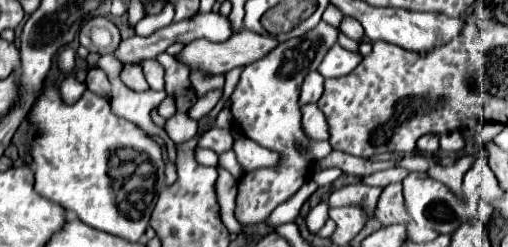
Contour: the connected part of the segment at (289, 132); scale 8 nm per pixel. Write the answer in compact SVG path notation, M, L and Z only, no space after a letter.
M321 21L309 33L297 39L289 39L279 43L269 57L247 65L241 73L241 83L237 83L231 95L231 115L233 123L241 129L241 133L261 147L279 153L279 163L271 169L255 169L245 173L239 179L237 199L235 199L235 219L241 225L259 225L263 223L271 211L291 199L301 185L311 175L309 165L317 159L323 159L331 153L329 141L313 141L305 135L301 125L301 109L299 109L299 91L305 79L305 73L311 73L319 67L325 53L337 43L337 29Z

